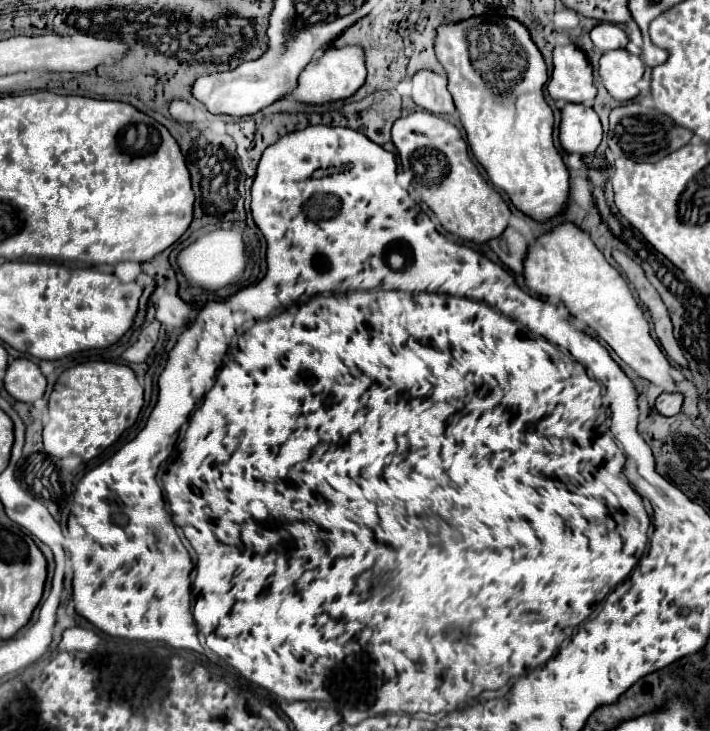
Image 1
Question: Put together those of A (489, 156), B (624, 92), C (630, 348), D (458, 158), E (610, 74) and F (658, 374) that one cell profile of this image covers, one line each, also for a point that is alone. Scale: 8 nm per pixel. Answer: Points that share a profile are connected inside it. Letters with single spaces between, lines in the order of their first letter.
A
B E
C F
D

